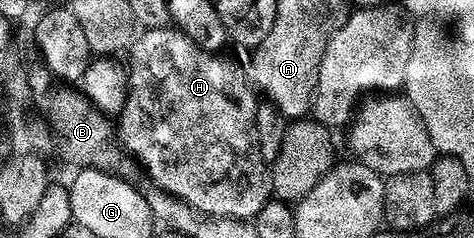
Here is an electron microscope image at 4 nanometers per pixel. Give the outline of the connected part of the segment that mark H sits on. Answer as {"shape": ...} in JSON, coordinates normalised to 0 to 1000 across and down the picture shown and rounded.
{"shape":[[[363,105],[346,118],[297,126],[285,151],[274,202],[276,231],[278,282],[274,265],[270,420],[264,424],[262,454],[249,475],[249,500],[253,500],[253,508],[249,504],[249,559],[264,630],[276,651],[276,664],[302,714],[304,702],[312,714],[314,735],[325,752],[321,761],[327,782],[348,798],[354,815],[365,815],[367,828],[382,832],[384,845],[397,849],[409,878],[435,899],[475,903],[477,916],[538,924],[544,878],[553,878],[553,861],[561,861],[568,836],[576,832],[576,811],[568,689],[549,651],[549,613],[540,601],[542,387],[536,378],[517,286],[513,298],[494,252],[470,248],[470,227],[449,223],[422,197],[420,185]]]}

